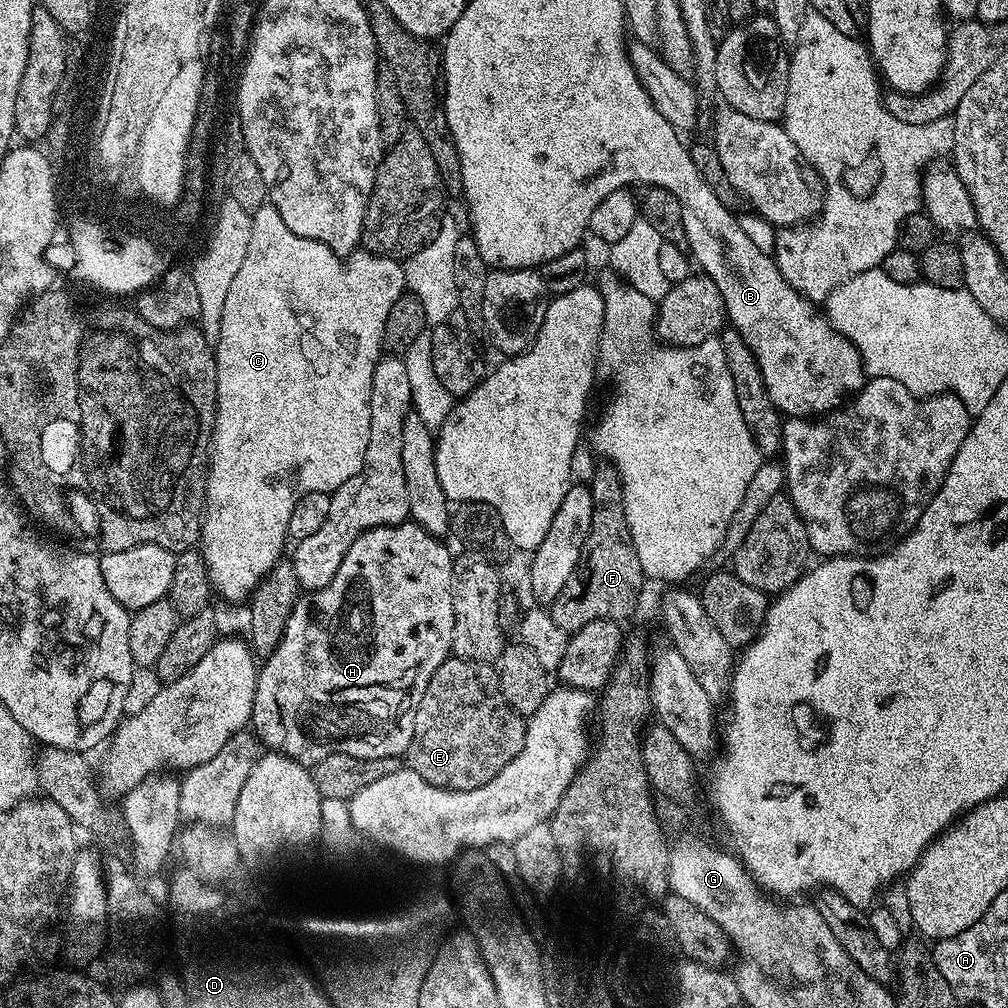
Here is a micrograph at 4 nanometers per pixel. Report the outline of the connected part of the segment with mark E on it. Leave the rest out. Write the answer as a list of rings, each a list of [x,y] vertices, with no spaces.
[[[449,655],[442,666],[434,670],[434,678],[426,682],[426,694],[422,694],[422,702],[418,702],[406,764],[426,778],[426,782],[439,788],[474,790],[486,786],[486,782],[490,782],[506,762],[518,758],[518,750],[522,750],[522,742],[526,742],[527,729],[525,717],[516,712],[500,693],[500,673],[492,664]]]

